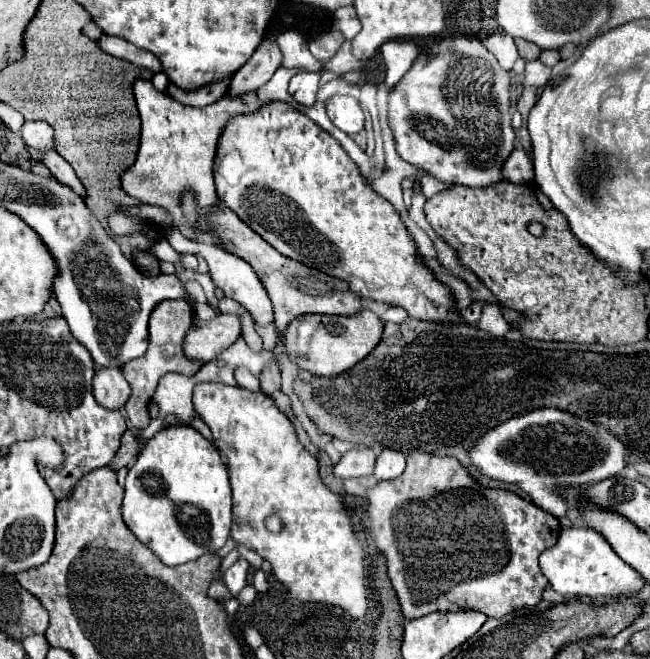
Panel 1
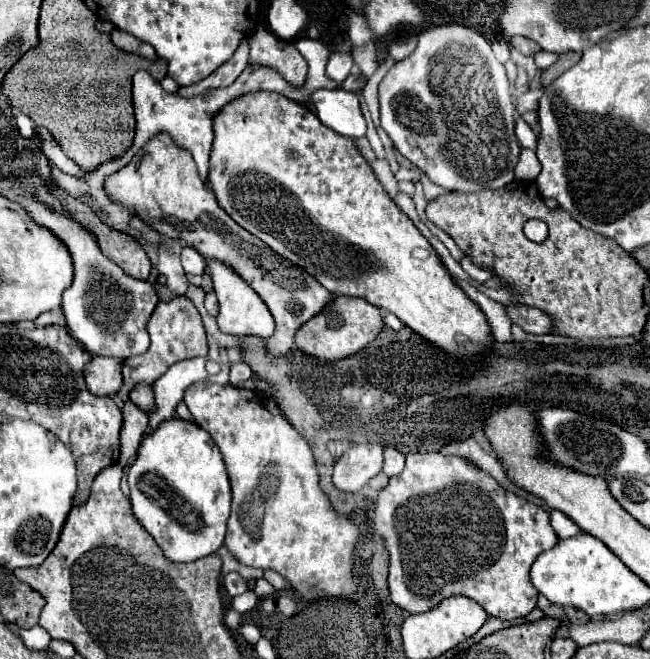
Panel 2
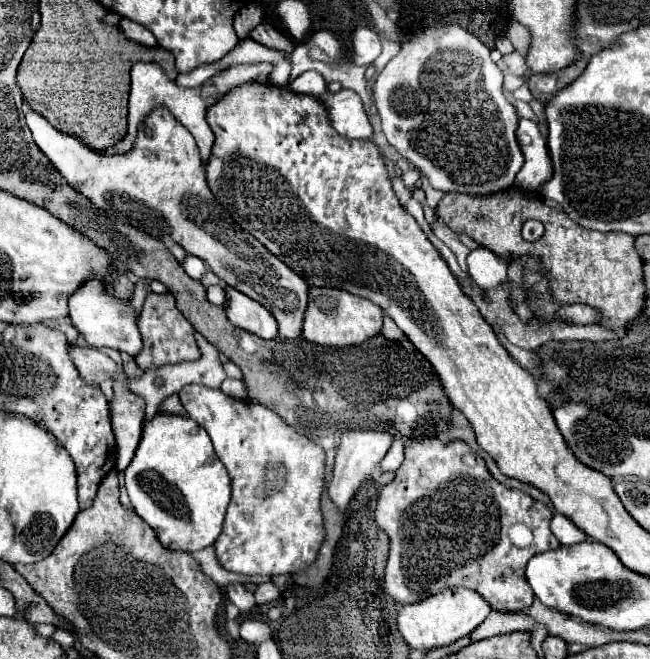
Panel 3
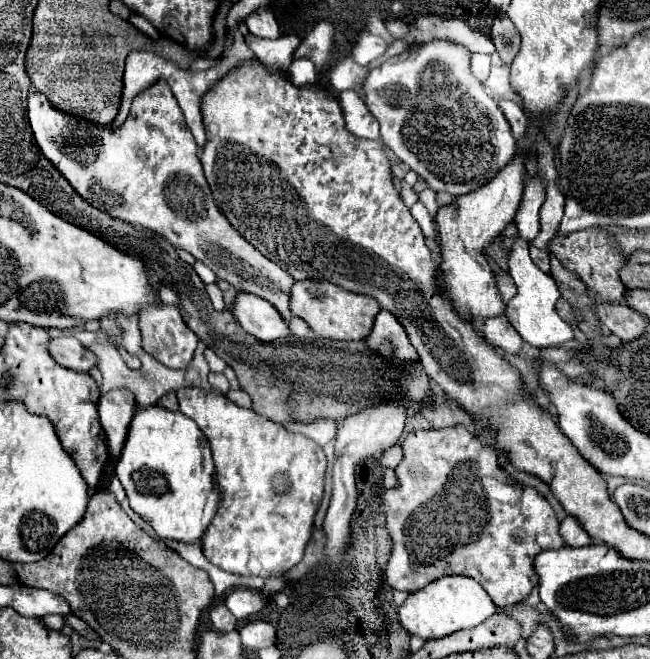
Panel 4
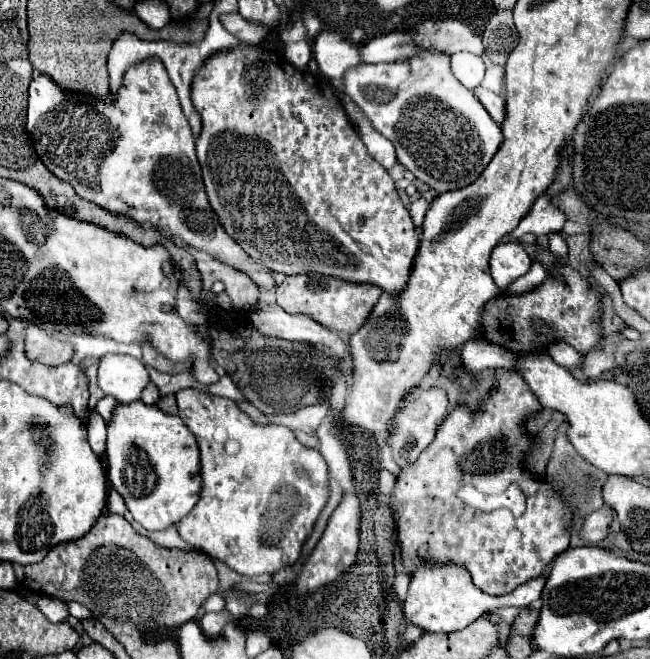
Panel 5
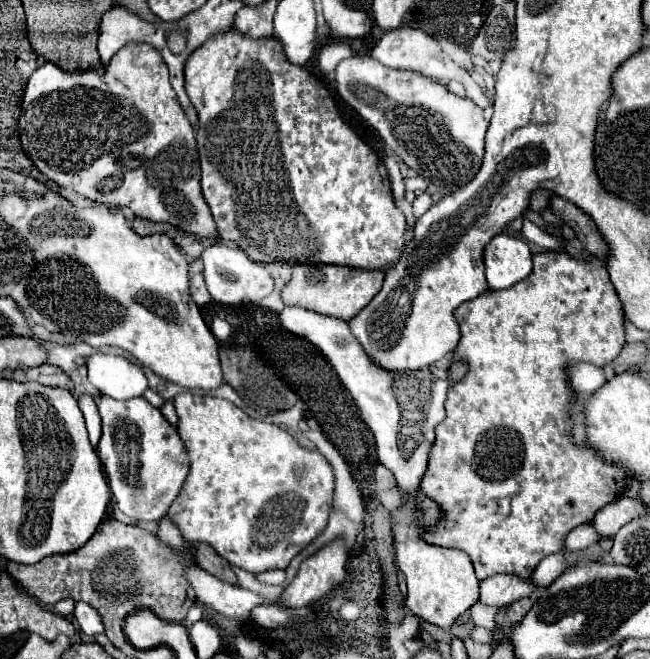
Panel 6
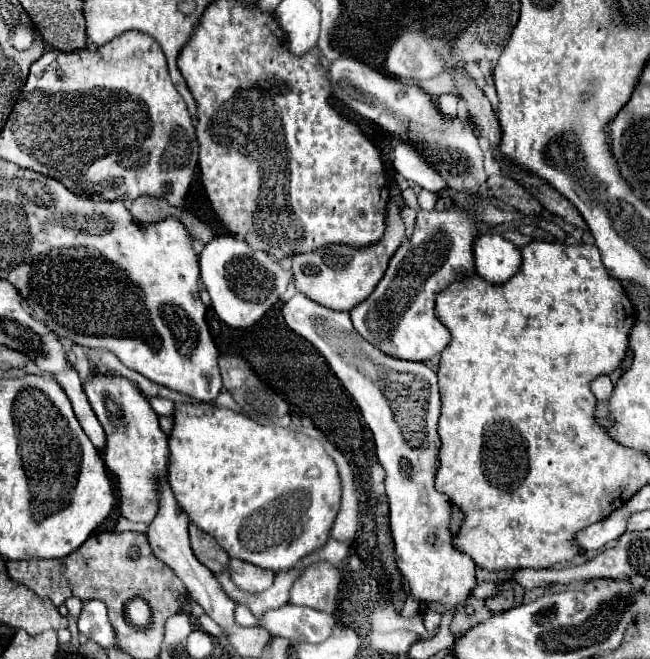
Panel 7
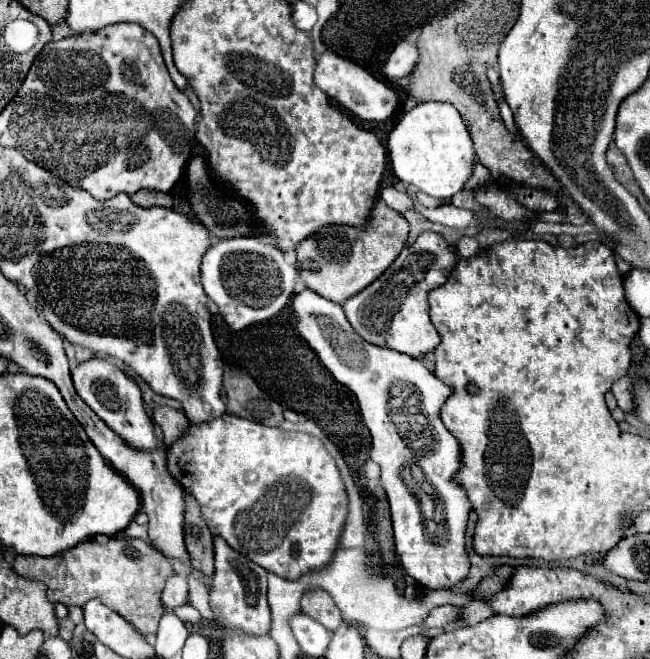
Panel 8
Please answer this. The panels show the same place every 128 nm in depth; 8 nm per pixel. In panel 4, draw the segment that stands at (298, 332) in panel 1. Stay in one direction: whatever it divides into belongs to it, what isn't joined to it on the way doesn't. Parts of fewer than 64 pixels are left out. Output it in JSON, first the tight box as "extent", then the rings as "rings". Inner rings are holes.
{"extent":[290,280,380,340],"rings":[[[302,280],[294,282],[290,288],[290,312],[306,320],[312,332],[316,332],[322,338],[364,340],[366,334],[370,334],[372,330],[372,322],[378,310],[380,306],[374,298],[342,290],[340,286],[334,286],[326,280]]]}

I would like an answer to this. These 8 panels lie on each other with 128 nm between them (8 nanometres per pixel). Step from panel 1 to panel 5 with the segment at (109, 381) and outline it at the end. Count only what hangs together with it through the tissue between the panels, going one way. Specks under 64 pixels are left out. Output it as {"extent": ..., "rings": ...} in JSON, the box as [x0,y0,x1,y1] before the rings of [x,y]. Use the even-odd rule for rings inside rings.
{"extent":[24,326,72,366],"rings":[[[28,326],[26,330],[26,342],[24,352],[28,360],[48,364],[48,366],[60,366],[70,362],[72,358],[72,346],[68,342],[56,340],[40,326]]]}

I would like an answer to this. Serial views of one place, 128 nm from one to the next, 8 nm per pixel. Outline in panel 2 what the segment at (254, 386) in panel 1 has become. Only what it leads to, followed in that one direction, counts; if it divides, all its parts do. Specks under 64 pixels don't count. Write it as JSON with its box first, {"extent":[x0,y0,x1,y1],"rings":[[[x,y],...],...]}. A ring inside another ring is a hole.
{"extent":[230,362,252,384],"rings":[[[238,362],[238,364],[232,364],[232,368],[230,368],[230,384],[238,384],[238,382],[244,382],[244,380],[248,380],[252,376],[252,370],[250,370],[250,366],[248,364],[244,364],[244,362]]]}

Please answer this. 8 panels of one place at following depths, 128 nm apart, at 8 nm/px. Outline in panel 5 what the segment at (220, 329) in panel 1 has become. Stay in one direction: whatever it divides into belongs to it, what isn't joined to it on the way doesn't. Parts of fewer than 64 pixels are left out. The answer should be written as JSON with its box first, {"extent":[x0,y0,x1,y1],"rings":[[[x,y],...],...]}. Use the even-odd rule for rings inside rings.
{"extent":[250,304,352,360],"rings":[[[258,304],[250,310],[250,320],[264,336],[282,338],[288,342],[314,342],[322,344],[338,360],[352,356],[350,344],[346,338],[338,336],[330,328],[324,328],[306,314],[288,314],[280,306],[260,308]]]}

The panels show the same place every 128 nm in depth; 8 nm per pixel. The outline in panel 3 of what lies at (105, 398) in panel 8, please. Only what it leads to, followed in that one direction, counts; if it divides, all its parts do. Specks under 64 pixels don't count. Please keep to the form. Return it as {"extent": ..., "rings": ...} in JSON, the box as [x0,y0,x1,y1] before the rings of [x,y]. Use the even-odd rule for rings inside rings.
{"extent":[124,414,231,552],"rings":[[[158,414],[152,420],[144,422],[144,432],[138,442],[138,450],[124,470],[126,490],[136,514],[146,520],[156,532],[160,542],[170,550],[182,552],[196,552],[216,542],[222,520],[231,500],[230,478],[226,468],[220,460],[216,460],[212,442],[204,428],[200,428],[188,416],[174,416],[174,414]]]}

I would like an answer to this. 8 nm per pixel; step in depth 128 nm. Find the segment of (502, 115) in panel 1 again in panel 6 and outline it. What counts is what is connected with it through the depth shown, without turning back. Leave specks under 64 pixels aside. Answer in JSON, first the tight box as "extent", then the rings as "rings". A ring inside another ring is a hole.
{"extent":[336,56,486,190],"rings":[[[352,56],[342,60],[336,66],[336,90],[344,102],[348,102],[392,148],[416,174],[424,176],[432,184],[444,190],[458,190],[466,186],[480,170],[482,156],[484,156],[484,134],[486,122],[482,118],[482,108],[476,106],[468,98],[458,98],[448,92],[446,86],[414,72],[406,70],[390,70],[378,64],[370,56]]]}

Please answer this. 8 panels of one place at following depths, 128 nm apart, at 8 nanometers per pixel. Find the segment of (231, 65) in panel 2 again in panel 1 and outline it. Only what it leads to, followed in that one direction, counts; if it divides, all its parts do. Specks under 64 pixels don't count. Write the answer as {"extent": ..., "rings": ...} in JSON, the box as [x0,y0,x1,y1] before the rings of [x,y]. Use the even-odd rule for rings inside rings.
{"extent":[166,74,234,106],"rings":[[[230,74],[228,78],[220,78],[220,82],[216,80],[214,84],[210,82],[208,86],[202,86],[202,88],[190,90],[190,92],[188,92],[188,90],[182,90],[182,88],[178,88],[178,86],[174,86],[174,84],[170,84],[166,92],[168,92],[172,98],[176,98],[178,102],[182,102],[182,104],[206,106],[206,104],[216,102],[218,98],[222,98],[222,96],[226,94],[226,90],[228,90],[228,86],[230,86],[230,82],[232,82],[232,76],[234,76],[234,74]]]}

